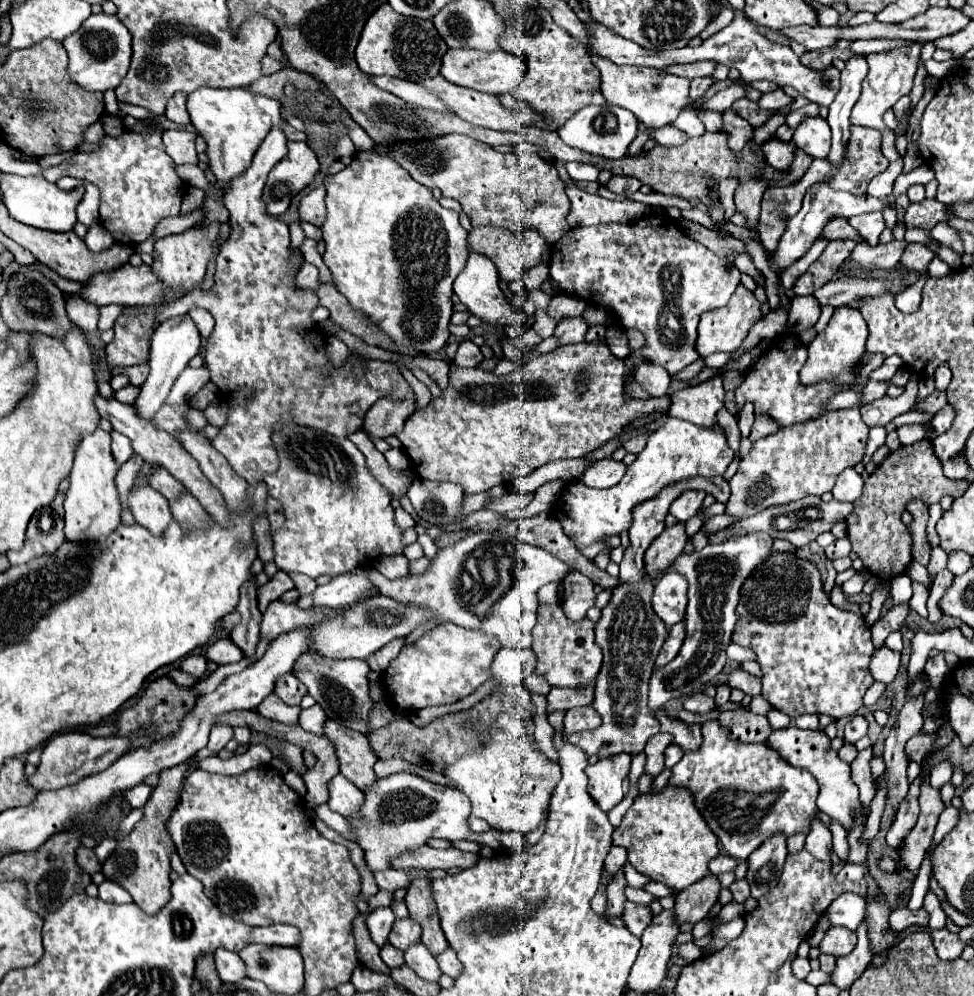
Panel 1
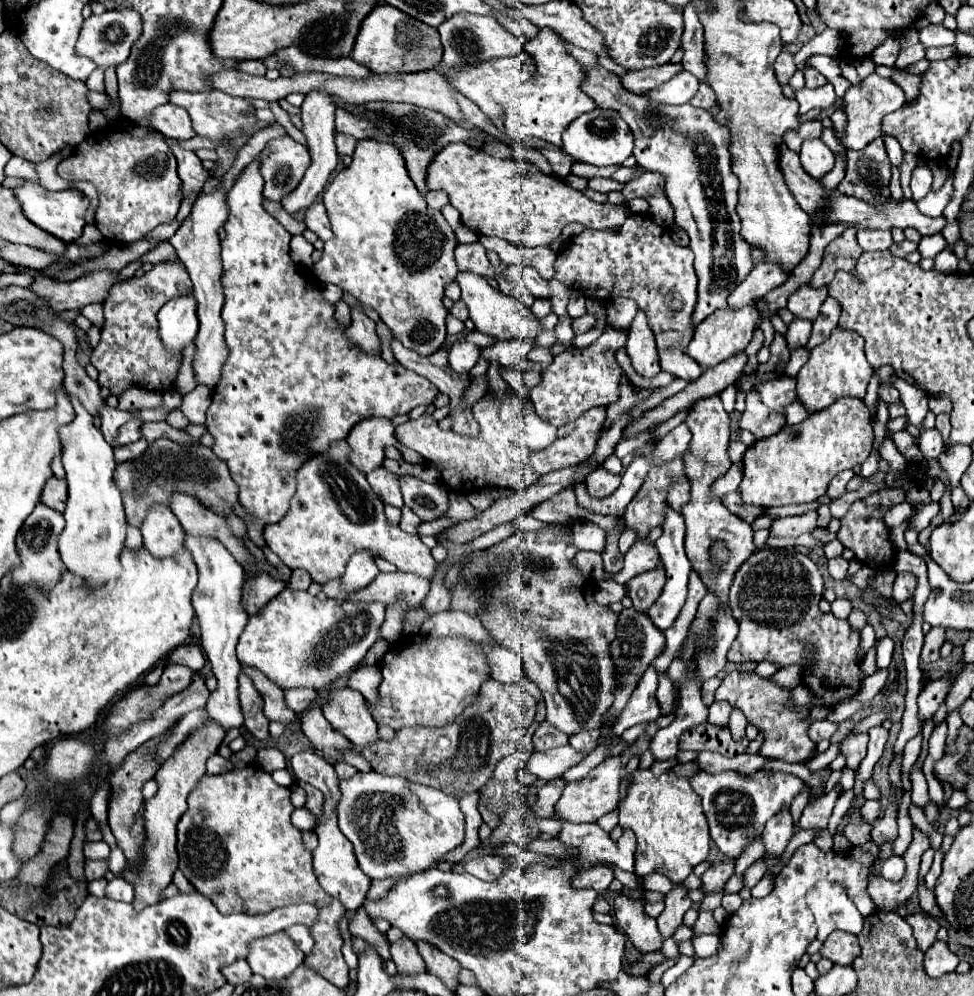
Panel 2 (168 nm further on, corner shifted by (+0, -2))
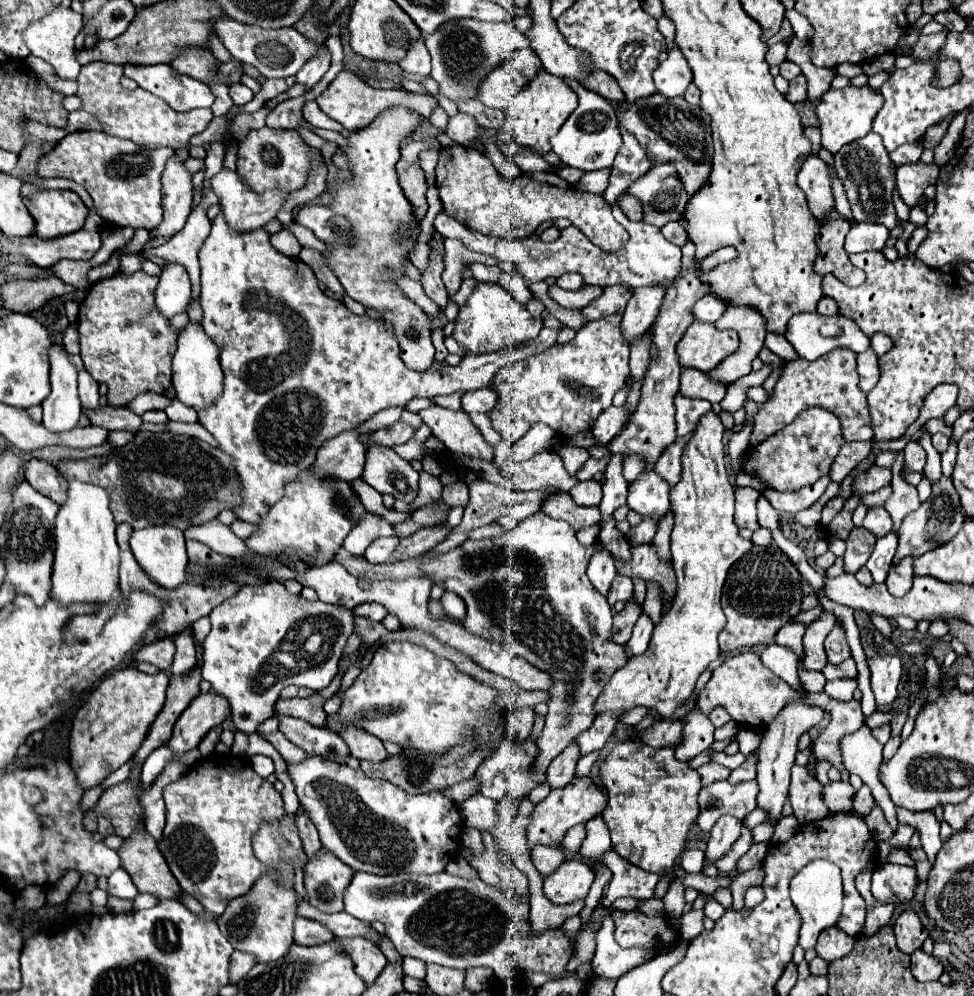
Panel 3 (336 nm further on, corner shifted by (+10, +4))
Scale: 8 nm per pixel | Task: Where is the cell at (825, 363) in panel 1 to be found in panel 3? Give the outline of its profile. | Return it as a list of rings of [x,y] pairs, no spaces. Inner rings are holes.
[[[837,348],[837,350],[831,350],[827,356],[821,356],[819,360],[813,360],[813,362],[807,362],[803,358],[787,362],[775,384],[771,398],[755,414],[755,424],[749,436],[749,446],[761,444],[769,436],[779,432],[787,424],[791,424],[801,412],[813,406],[827,408],[829,412],[839,416],[845,442],[873,440],[867,394],[859,388],[859,376],[855,372],[855,358],[857,358],[855,352],[847,348]]]

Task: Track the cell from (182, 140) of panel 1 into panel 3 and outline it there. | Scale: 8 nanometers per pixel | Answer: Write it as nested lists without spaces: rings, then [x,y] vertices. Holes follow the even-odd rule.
[[[175,156],[169,158],[163,172],[163,222],[149,234],[151,238],[171,238],[177,234],[191,212],[191,174]]]

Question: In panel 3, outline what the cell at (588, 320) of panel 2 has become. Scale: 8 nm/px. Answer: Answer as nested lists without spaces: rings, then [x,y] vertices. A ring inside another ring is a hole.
[[[615,284],[615,288],[605,288],[603,294],[583,308],[583,316],[587,320],[599,320],[609,314],[623,314],[627,300],[631,298],[633,288],[623,288],[623,284]]]

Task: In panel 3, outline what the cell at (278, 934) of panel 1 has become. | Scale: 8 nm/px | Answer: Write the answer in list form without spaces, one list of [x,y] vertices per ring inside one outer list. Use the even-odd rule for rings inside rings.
[[[297,918],[295,920],[295,942],[297,944],[321,944],[321,942],[329,942],[335,936],[331,936],[329,928],[323,928],[323,924],[319,924],[317,920],[307,920],[307,918]]]

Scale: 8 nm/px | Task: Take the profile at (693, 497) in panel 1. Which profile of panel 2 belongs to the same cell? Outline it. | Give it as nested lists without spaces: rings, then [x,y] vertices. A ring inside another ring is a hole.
[[[679,482],[669,490],[669,506],[677,512],[681,512],[681,508],[685,506],[685,502],[689,502],[689,494],[691,494],[691,486],[689,482]]]

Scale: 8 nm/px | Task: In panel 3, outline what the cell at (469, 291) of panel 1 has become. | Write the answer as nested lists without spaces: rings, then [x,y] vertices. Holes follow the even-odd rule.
[[[479,284],[467,298],[465,306],[459,310],[453,338],[465,350],[465,354],[487,354],[531,342],[537,338],[541,328],[543,320],[539,316],[533,318],[525,306],[519,304],[501,284]]]

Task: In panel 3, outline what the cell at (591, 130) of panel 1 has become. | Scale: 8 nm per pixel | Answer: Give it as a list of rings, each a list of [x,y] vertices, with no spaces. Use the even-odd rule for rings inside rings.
[[[579,84],[573,86],[573,92],[579,98],[579,106],[573,110],[573,114],[561,126],[561,130],[551,138],[553,152],[559,156],[559,160],[565,166],[573,166],[573,168],[579,168],[585,172],[611,168],[613,158],[621,146],[615,106],[611,102],[607,102],[603,96],[599,96],[595,92],[587,92],[585,88],[579,88]]]

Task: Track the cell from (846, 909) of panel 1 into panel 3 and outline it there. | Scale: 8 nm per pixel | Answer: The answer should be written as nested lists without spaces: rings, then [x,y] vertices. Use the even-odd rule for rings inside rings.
[[[813,860],[805,868],[801,868],[793,880],[791,880],[791,900],[795,908],[799,910],[803,918],[803,926],[799,932],[799,946],[803,950],[815,948],[817,936],[821,930],[835,926],[841,916],[841,900],[843,900],[843,888],[841,888],[841,874],[839,868],[827,860]]]

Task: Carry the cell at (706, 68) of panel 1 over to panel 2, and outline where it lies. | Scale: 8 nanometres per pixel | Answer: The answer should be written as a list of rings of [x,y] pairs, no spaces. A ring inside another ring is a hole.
[[[667,62],[665,66],[653,66],[649,70],[637,70],[637,72],[629,72],[627,76],[621,78],[623,88],[627,88],[633,94],[645,94],[647,90],[657,88],[661,82],[667,82],[669,78],[673,78],[675,74],[679,74],[683,70],[683,64],[673,64]]]

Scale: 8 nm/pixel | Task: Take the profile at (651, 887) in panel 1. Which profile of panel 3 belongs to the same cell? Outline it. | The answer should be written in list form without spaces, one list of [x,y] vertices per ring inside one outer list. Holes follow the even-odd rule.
[[[709,900],[709,902],[707,902],[707,906],[705,906],[705,916],[707,916],[707,918],[719,920],[723,914],[725,914],[725,908],[723,908],[719,902],[715,902],[715,900]]]

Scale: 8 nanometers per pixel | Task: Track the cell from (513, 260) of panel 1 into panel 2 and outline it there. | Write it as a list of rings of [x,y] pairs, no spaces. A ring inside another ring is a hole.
[[[475,242],[475,244],[459,244],[455,248],[455,260],[457,260],[457,268],[459,270],[469,270],[469,272],[479,272],[485,278],[495,278],[497,276],[497,268],[491,266],[489,258],[487,258],[487,250]]]

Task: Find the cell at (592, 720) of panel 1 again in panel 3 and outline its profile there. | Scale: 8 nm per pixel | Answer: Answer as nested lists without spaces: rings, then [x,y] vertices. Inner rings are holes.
[[[569,744],[547,768],[547,782],[551,790],[563,788],[573,780],[575,774],[575,764],[579,758],[579,748],[575,744]]]

